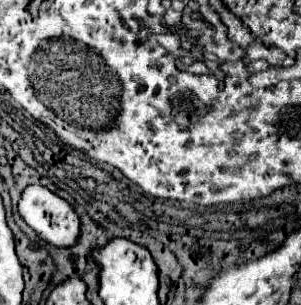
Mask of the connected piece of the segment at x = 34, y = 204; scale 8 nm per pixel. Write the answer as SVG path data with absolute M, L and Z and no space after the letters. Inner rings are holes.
M31 184L23 190L23 194L19 198L19 216L25 220L27 226L31 226L37 232L37 236L43 242L57 246L57 248L71 248L77 244L77 240L81 236L81 222L73 210L73 206L39 184L37 186Z

